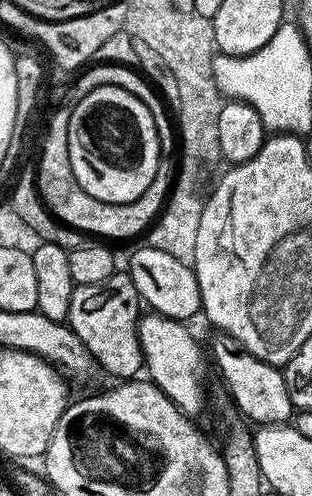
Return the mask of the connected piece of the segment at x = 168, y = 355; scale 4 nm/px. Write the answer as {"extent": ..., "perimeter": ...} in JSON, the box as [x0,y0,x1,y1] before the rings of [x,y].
{"extent":[138,312,208,416],"perimeter":[[[146,312],[138,319],[138,339],[142,349],[144,370],[148,375],[149,381],[158,385],[164,392],[164,396],[171,398],[185,414],[198,416],[198,413],[206,406],[206,362],[208,366],[208,358],[204,353],[203,347],[202,350],[198,347],[198,342],[194,339],[193,332],[186,326],[189,325],[177,318]]]}

